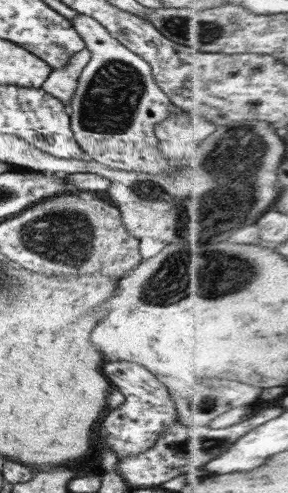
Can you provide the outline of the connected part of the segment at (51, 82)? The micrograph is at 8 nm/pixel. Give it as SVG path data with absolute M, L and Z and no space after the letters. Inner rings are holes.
M88 49L76 51L69 56L64 66L52 69L49 75L43 80L41 89L58 99L64 105L64 112L69 115L70 107L68 102L75 91L79 74L89 61Z

